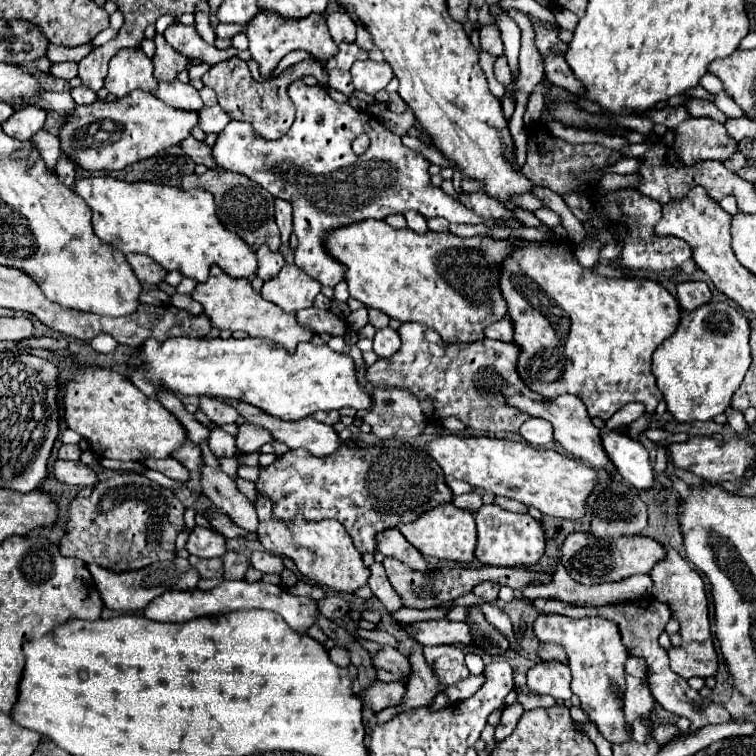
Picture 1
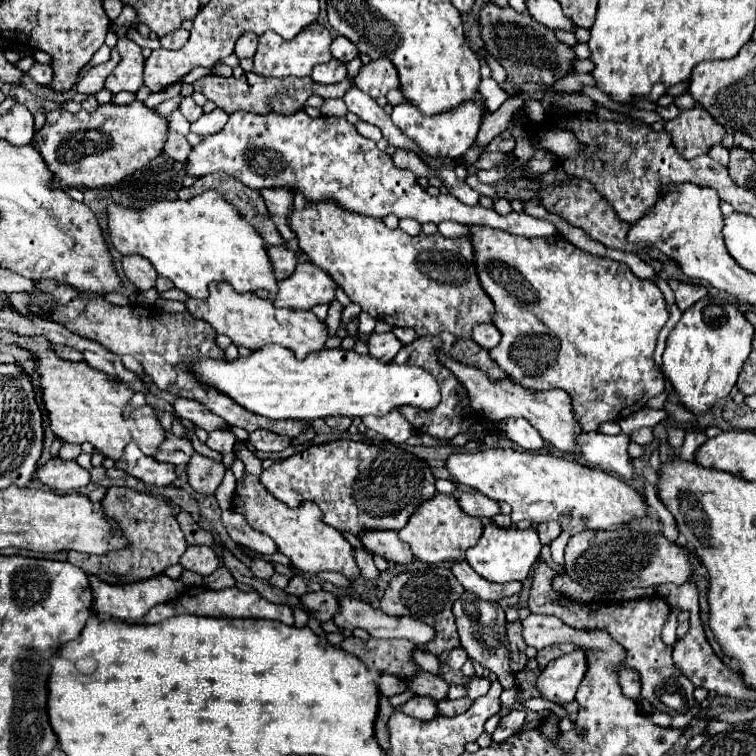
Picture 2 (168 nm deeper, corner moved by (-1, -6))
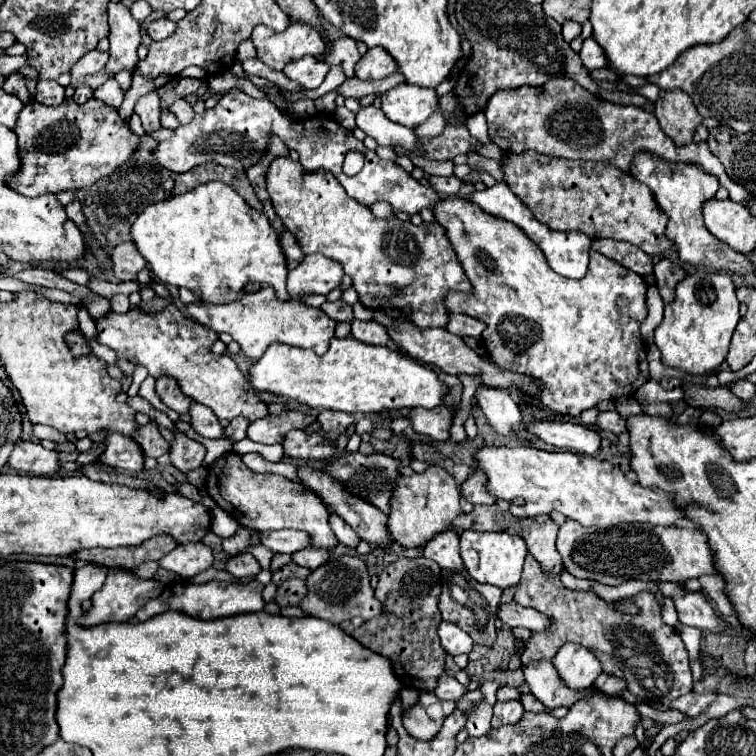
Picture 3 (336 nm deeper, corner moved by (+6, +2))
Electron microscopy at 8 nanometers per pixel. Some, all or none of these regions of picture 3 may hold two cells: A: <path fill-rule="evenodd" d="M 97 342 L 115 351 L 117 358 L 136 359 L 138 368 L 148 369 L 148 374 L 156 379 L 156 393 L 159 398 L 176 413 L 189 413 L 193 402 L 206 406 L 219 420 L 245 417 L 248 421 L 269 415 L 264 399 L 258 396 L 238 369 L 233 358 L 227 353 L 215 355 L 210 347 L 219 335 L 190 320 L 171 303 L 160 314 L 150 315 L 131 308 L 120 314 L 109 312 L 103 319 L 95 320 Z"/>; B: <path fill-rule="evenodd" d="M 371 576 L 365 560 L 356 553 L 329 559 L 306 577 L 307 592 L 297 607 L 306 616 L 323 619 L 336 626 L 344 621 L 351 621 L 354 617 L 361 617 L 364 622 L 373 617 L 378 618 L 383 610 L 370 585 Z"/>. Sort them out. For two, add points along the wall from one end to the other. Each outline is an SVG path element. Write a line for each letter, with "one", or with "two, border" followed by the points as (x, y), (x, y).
A: two, border (156, 379), (162, 374), (169, 375), (193, 401)
B: one

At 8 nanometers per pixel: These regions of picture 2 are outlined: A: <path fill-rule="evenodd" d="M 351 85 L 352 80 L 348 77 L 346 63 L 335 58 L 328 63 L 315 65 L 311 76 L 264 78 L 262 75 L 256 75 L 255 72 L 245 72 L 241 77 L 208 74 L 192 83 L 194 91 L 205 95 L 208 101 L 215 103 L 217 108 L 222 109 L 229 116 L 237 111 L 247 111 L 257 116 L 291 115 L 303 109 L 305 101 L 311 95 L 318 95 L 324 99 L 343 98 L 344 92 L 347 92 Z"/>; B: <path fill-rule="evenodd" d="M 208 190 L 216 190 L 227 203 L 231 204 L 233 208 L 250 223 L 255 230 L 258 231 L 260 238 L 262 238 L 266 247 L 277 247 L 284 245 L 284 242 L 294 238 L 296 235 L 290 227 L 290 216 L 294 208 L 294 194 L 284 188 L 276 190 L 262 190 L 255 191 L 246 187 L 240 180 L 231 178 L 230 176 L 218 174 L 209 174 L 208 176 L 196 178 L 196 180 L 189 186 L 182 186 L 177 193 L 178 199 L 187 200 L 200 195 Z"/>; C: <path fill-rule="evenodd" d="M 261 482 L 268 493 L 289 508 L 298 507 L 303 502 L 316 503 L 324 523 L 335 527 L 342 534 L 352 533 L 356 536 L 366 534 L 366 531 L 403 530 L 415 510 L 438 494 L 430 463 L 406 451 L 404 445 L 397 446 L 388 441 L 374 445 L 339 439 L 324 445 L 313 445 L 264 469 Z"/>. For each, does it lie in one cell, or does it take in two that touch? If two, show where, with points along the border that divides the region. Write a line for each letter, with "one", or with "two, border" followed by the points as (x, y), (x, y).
A: two, border (310, 78), (323, 83), (337, 82), (345, 78), (349, 79)
B: two, border (260, 192), (268, 215), (284, 241)
C: one

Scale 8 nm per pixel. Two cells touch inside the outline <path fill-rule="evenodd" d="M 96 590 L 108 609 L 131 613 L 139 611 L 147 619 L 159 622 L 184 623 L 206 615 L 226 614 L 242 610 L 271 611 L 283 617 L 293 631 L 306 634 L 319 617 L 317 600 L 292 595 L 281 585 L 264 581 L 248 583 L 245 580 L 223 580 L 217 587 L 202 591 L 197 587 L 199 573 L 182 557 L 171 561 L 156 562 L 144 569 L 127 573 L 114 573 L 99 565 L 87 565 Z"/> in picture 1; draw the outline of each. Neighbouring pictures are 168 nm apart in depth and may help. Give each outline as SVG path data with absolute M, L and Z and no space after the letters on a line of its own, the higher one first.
M174 557L171 561L156 562L144 569L127 573L114 573L99 565L87 565L96 590L104 606L108 609L131 613L143 611L155 597L167 593L167 591L186 591L195 589L199 582L199 573L190 565L190 562L182 557Z
M223 580L217 587L209 591L202 591L198 588L187 589L186 591L167 591L163 595L155 597L141 613L153 621L184 623L184 621L206 615L219 615L252 609L271 611L282 616L283 621L286 621L286 624L293 631L301 634L306 634L308 629L316 624L317 617L319 617L317 600L292 595L287 588L281 585L272 585L264 581L248 583L245 580Z

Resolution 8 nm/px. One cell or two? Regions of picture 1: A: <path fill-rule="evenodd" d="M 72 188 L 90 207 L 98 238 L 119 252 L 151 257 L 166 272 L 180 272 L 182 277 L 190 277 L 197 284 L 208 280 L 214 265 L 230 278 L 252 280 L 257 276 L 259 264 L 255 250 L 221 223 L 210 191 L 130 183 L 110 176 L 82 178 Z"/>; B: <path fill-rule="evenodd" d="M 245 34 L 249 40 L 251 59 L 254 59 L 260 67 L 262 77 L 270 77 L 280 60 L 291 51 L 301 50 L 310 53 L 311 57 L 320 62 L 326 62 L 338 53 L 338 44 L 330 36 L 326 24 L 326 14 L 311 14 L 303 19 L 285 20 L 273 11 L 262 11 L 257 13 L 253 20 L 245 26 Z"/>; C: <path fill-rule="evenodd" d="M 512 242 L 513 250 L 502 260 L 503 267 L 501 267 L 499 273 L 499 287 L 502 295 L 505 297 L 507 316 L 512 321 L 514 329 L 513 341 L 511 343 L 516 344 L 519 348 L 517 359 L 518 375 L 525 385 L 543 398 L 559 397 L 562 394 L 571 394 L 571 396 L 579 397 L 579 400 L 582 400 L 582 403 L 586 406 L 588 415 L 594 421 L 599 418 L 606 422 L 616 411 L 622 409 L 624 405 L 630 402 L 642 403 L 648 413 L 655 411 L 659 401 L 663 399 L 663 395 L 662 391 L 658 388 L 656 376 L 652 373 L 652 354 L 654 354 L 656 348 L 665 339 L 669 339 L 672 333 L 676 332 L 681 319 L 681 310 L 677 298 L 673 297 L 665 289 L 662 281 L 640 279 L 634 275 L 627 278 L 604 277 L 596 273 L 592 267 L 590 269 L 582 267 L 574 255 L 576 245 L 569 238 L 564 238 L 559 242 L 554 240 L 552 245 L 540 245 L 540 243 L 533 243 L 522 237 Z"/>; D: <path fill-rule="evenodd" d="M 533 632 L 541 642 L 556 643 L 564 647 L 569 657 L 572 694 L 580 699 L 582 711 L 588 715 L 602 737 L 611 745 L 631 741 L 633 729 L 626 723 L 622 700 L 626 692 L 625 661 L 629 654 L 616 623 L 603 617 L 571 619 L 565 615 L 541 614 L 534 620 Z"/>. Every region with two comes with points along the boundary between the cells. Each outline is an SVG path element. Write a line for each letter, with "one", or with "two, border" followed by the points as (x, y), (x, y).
A: one
B: one
C: one
D: one

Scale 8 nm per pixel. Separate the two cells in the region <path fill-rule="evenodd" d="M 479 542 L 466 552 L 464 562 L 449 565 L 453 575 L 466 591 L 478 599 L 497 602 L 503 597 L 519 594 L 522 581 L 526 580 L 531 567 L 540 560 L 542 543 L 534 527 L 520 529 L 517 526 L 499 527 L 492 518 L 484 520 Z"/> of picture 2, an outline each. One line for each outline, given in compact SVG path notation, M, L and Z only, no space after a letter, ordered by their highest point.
M492 518L484 520L479 542L466 552L466 560L476 574L494 583L526 580L531 567L540 560L542 543L534 527L520 529L517 526L499 527Z
M467 560L452 563L449 568L466 591L470 591L470 593L483 601L497 602L503 597L519 594L522 589L522 582L520 581L507 583L488 581L488 579L481 577L472 570Z

